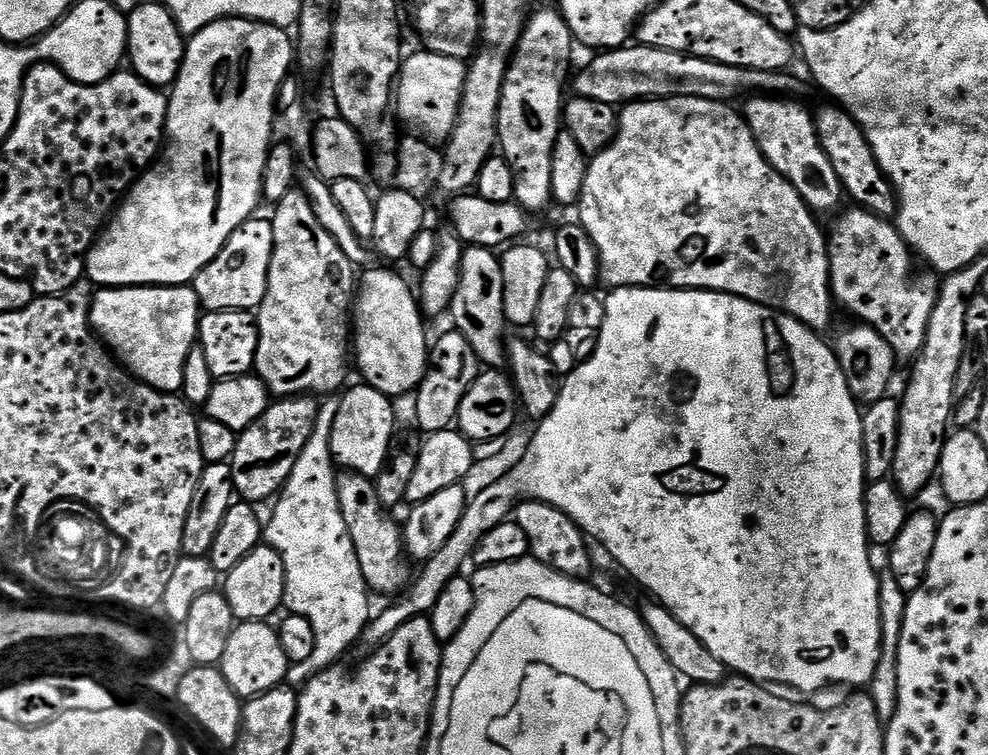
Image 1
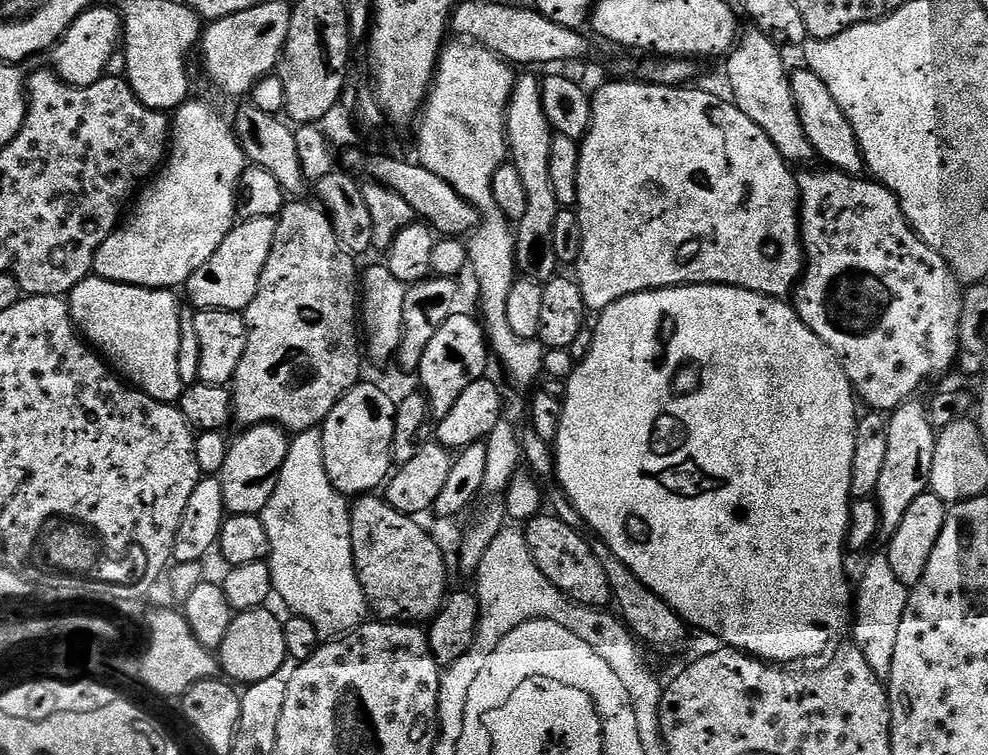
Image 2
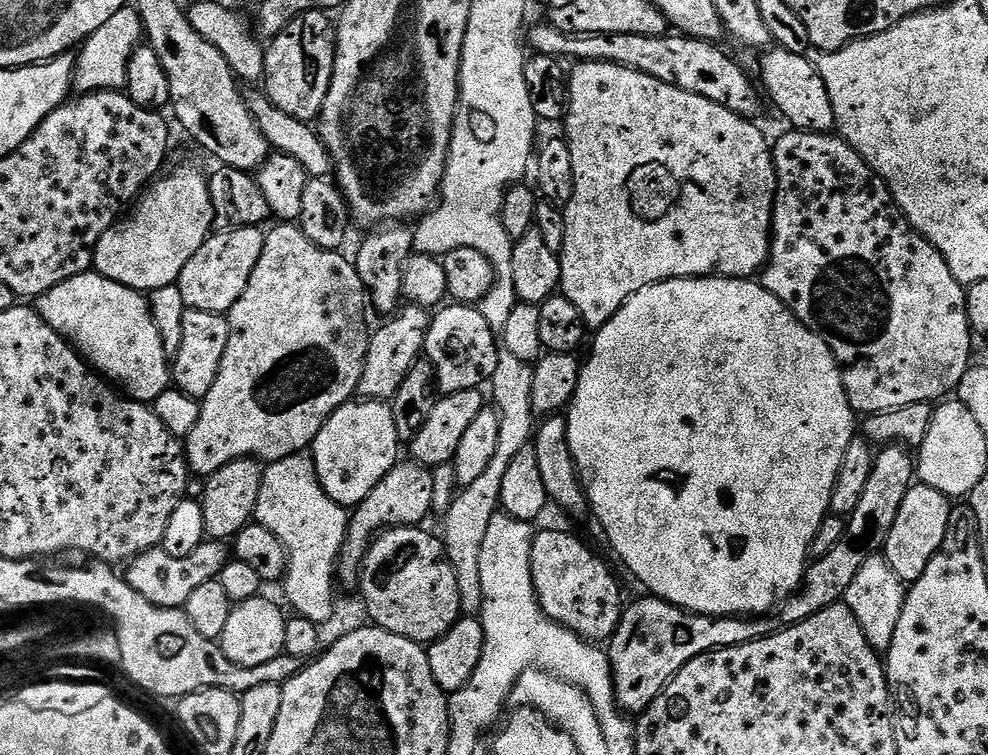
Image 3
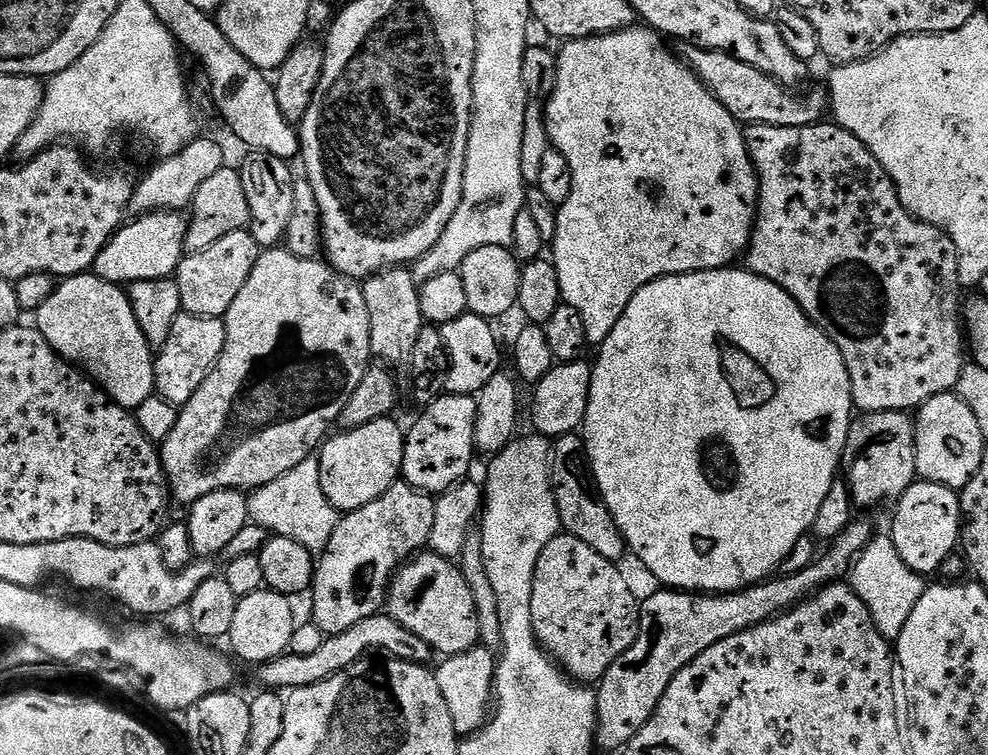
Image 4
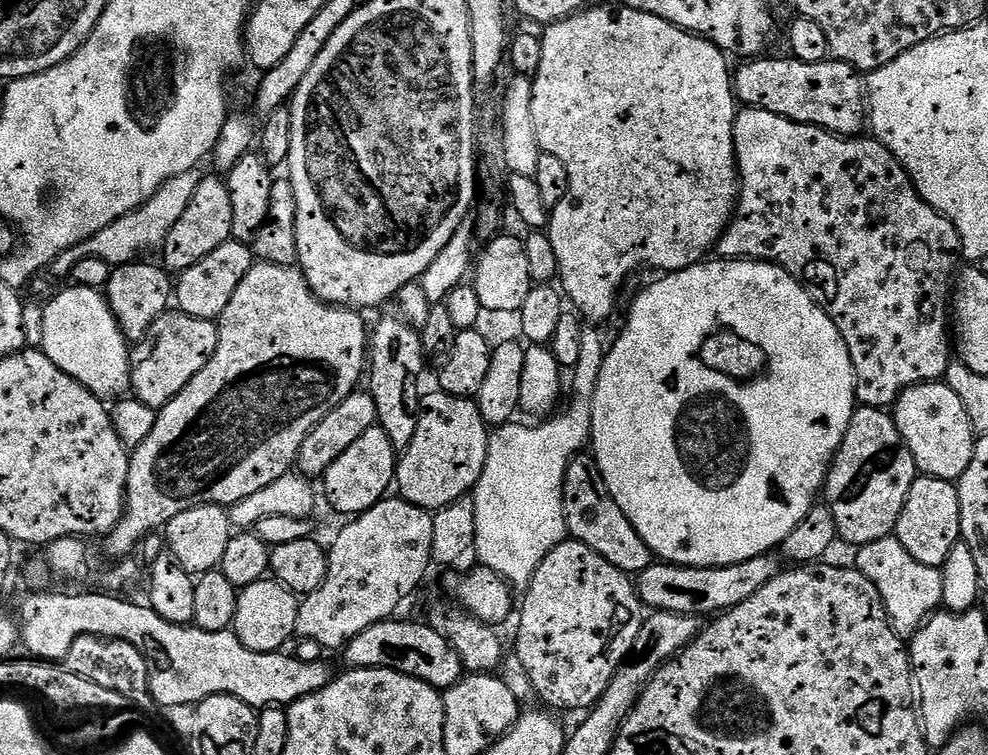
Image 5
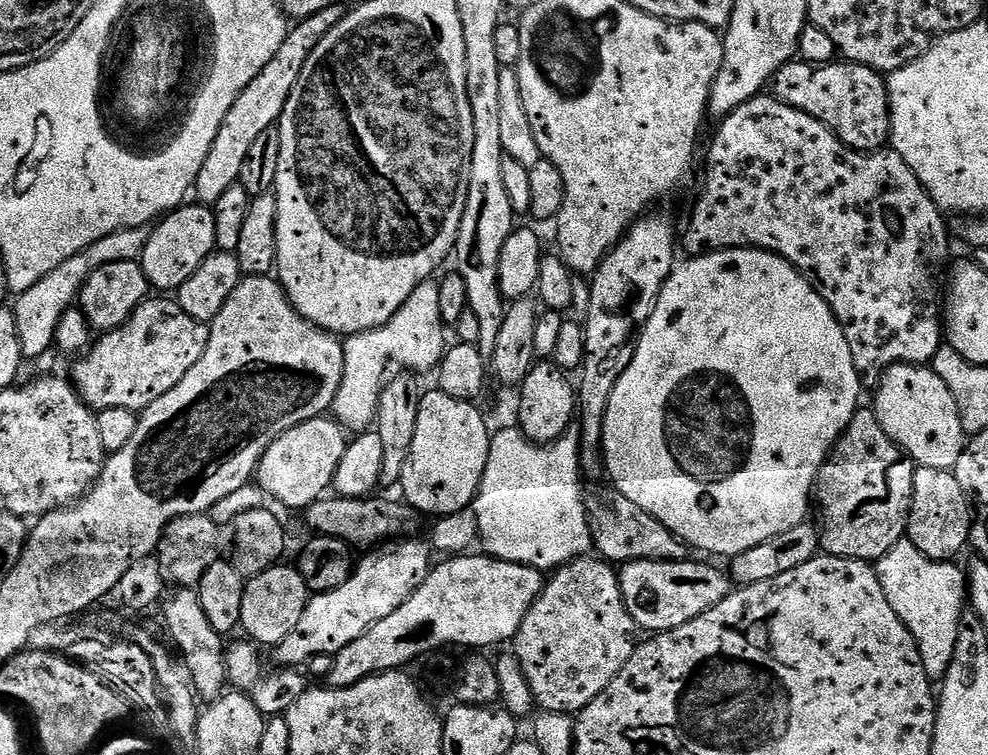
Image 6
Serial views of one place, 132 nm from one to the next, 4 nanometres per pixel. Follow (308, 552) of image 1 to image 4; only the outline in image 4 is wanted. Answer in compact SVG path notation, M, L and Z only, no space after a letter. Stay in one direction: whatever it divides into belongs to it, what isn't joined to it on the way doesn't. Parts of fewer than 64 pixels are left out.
M316 458L298 462L294 470L282 474L282 478L274 478L274 482L266 482L266 486L255 489L248 496L248 518L251 523L262 526L272 536L294 538L294 542L302 542L302 546L314 554L323 552L328 545L340 517L341 513L322 491L320 462Z

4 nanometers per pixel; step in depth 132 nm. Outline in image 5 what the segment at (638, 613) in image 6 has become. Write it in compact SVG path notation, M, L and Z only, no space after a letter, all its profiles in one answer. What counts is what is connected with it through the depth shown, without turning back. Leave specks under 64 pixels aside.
M776 554L746 558L746 562L725 568L681 568L678 564L654 562L645 572L639 573L640 603L645 609L658 612L711 617L713 614L723 614L729 608L736 608L746 602L746 598L754 598L754 594L758 594L758 590L762 590L762 586L766 586L766 582L770 582L781 571L782 560Z

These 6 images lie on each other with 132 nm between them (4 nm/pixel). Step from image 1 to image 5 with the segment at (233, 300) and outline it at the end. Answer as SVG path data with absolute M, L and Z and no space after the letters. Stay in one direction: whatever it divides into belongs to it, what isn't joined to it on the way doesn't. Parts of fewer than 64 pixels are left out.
M227 240L218 250L213 250L202 258L202 262L194 262L190 270L179 273L174 280L174 304L177 309L190 318L219 321L220 315L230 306L230 298L234 298L234 290L246 274L250 274L254 263L254 253L246 244L239 244L237 240Z

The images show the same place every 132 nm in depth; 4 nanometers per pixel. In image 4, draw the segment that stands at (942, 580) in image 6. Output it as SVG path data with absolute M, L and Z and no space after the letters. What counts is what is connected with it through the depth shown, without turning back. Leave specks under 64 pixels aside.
M876 534L852 565L850 586L854 594L866 602L866 610L870 610L870 618L874 618L874 626L884 639L895 642L902 634L902 626L906 626L906 618L910 618L914 606L918 606L918 598L922 598L926 580L921 573L910 570L910 566L902 562L898 550L894 550L891 535Z

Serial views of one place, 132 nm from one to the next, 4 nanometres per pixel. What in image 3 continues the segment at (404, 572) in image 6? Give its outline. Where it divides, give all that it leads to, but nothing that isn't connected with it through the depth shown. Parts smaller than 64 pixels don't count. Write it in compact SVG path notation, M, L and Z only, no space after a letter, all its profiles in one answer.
M397 462L370 490L370 494L360 504L357 504L350 516L348 533L344 539L344 550L340 554L338 565L338 580L341 585L355 589L360 582L360 574L364 567L364 556L372 546L374 537L389 529L401 526L420 526L428 514L433 511L434 478L433 473L422 464L415 462Z

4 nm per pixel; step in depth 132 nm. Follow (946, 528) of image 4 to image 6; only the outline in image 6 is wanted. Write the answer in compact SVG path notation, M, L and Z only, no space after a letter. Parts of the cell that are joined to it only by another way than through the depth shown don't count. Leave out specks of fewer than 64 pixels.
M917 467L912 480L912 503L908 510L906 539L914 542L931 560L957 559L956 555L970 544L972 510L968 495L962 490L955 471L946 468Z

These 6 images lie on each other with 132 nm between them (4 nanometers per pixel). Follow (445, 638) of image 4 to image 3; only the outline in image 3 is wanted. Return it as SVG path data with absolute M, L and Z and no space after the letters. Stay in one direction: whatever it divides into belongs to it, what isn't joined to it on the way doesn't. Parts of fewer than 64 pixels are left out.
M401 526L379 533L364 556L358 592L364 595L364 608L375 627L427 646L445 636L460 621L462 609L458 578L454 574L452 563L448 561L443 539L439 535L431 536L424 530L420 526Z

